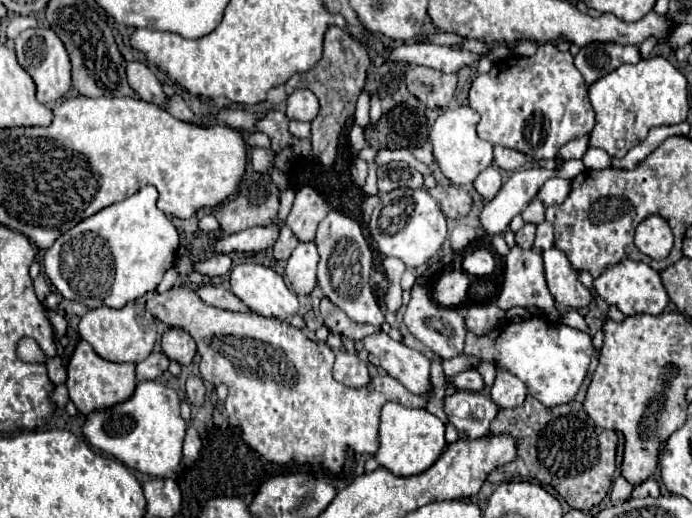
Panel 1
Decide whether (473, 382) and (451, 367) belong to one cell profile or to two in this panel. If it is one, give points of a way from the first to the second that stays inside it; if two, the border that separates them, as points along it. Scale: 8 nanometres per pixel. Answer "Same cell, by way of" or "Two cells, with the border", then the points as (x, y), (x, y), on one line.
Two cells, with the border (445, 376), (451, 379), (453, 378), (453, 375), (457, 375), (457, 373), (462, 373), (463, 371), (470, 371), (476, 369)

